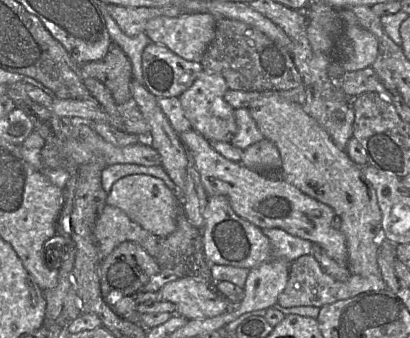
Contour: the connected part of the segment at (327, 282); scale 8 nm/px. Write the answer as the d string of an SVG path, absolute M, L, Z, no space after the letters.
M312 254L302 255L290 263L290 273L284 290L279 294L277 303L282 307L315 306L323 307L339 300L348 299L367 291L388 289L379 276L351 274L346 281L339 281L327 274Z

